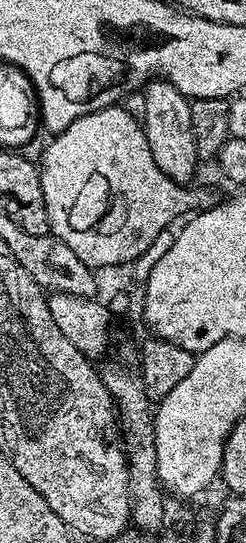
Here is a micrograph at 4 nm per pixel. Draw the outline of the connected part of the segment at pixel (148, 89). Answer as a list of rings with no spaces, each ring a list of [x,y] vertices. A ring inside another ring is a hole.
[[[153,79],[144,86],[144,117],[142,124],[146,143],[150,143],[150,155],[158,163],[158,171],[172,181],[188,183],[196,173],[196,165],[201,164],[200,153],[196,150],[194,127],[192,126],[192,101],[178,91],[169,81]]]

